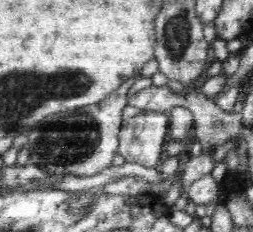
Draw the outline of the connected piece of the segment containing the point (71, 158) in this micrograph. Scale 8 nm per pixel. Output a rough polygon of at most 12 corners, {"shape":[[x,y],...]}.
{"shape":[[130,78],[28,132],[27,164],[86,177],[112,166]]}

